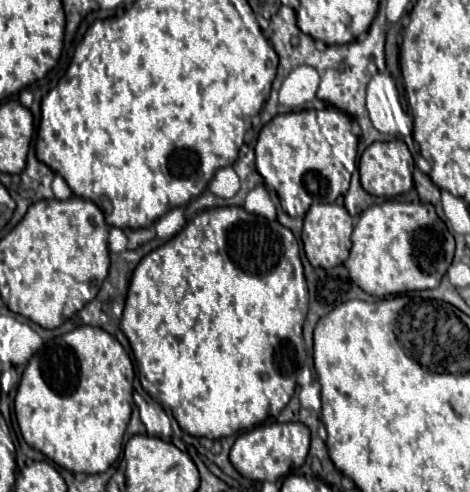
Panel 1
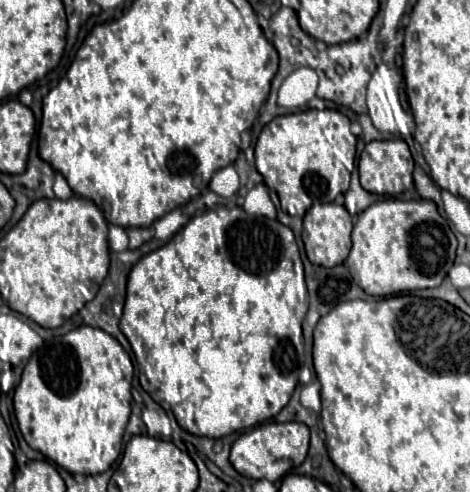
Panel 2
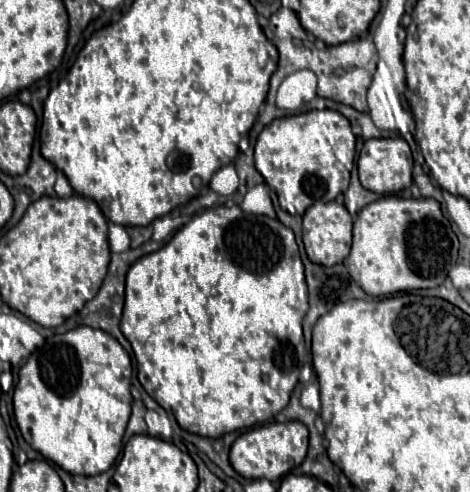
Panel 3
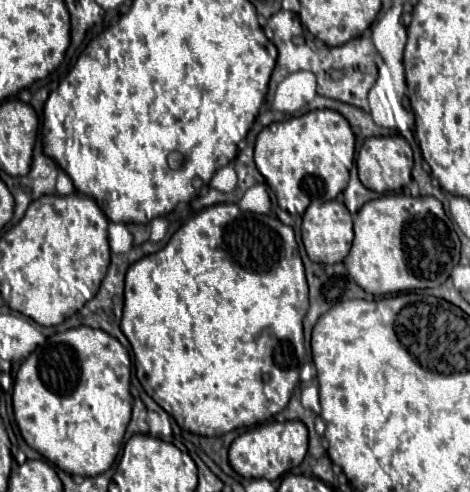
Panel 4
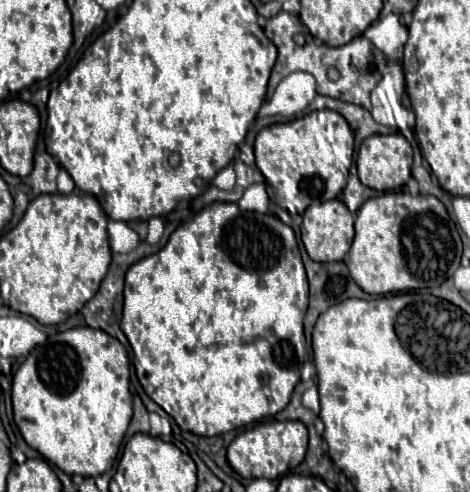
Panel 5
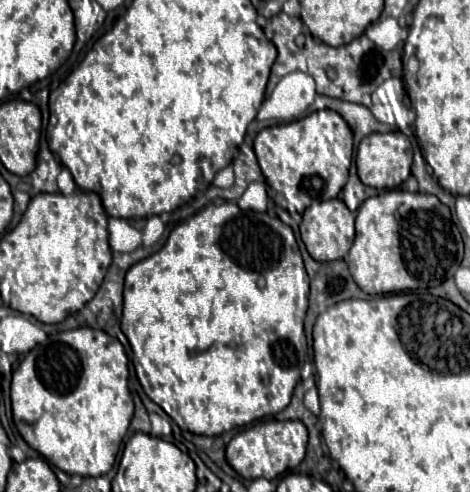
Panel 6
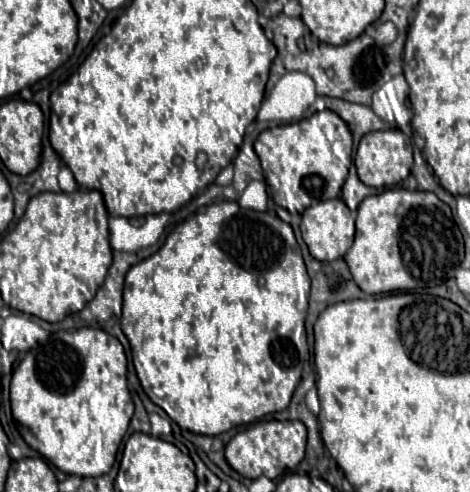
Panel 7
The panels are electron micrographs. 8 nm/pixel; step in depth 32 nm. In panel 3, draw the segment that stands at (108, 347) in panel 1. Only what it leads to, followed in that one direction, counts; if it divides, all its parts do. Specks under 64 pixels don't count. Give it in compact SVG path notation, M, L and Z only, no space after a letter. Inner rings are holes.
M78 326L38 348L20 370L14 416L24 440L70 474L106 472L120 454L130 418L132 362L120 342L104 330Z

